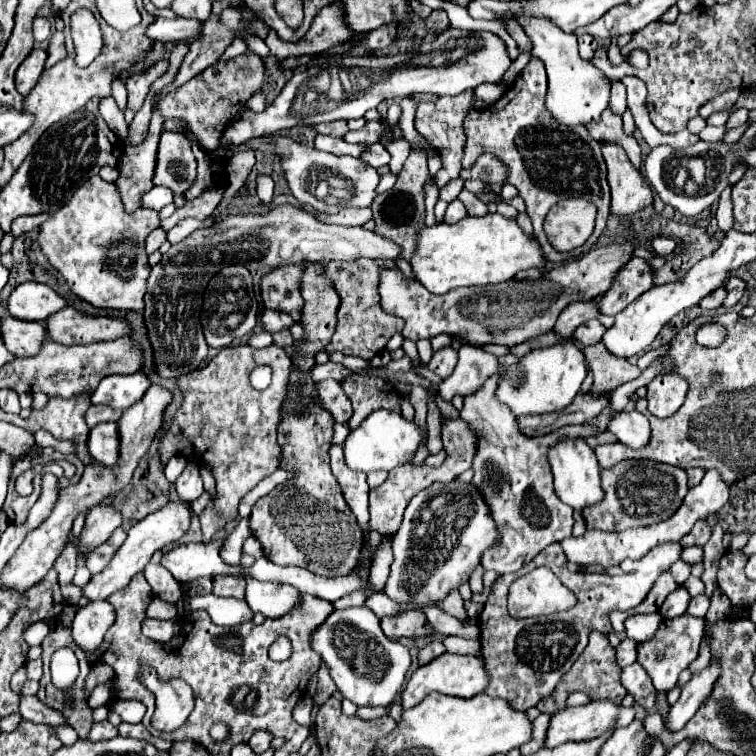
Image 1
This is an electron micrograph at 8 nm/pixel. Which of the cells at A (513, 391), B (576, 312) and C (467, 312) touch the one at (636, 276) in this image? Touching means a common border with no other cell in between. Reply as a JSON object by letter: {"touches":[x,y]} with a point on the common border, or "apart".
{"A":"apart","B":{"touches":[597,306]},"C":{"touches":[614,278]}}

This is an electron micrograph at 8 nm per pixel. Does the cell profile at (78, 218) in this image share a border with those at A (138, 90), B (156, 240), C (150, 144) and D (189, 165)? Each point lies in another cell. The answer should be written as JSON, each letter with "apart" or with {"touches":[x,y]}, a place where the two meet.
{"A":"apart","B":{"touches":[146,238]},"C":{"touches":[122,202]},"D":"apart"}

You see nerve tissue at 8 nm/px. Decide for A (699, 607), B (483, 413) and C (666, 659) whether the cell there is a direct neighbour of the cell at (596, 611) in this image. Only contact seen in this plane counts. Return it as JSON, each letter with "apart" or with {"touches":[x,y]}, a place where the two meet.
{"A":"apart","B":{"touches":[530,560]},"C":"apart"}

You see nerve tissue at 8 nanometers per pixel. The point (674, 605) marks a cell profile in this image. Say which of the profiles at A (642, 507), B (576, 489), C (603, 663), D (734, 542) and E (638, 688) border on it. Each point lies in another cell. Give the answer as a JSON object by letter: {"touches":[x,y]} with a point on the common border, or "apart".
{"A":"apart","B":"apart","C":"apart","D":"apart","E":"apart"}

